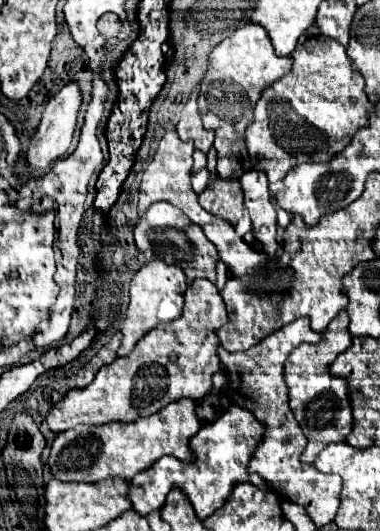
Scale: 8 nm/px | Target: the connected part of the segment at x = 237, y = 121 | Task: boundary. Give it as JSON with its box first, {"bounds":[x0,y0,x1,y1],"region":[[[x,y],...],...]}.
{"bounds":[198,22,292,178],"region":[[[248,22],[210,52],[208,70],[214,72],[214,78],[210,78],[212,86],[206,78],[202,80],[200,86],[206,86],[208,92],[200,92],[198,110],[204,126],[216,132],[214,146],[218,152],[218,176],[238,178],[253,168],[248,150],[244,150],[244,130],[248,122],[252,122],[252,110],[260,98],[260,90],[264,90],[264,86],[272,86],[272,82],[292,70],[292,56],[276,56],[268,32],[262,26]]]}

